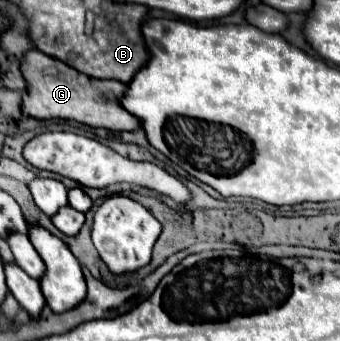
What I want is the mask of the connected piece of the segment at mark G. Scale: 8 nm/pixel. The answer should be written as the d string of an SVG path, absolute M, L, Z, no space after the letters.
M27 51L21 61L21 71L29 85L29 93L23 101L23 111L35 119L71 119L89 127L103 127L109 131L141 129L141 121L121 107L121 99L127 93L127 83L87 77L75 71L71 65L41 51Z

